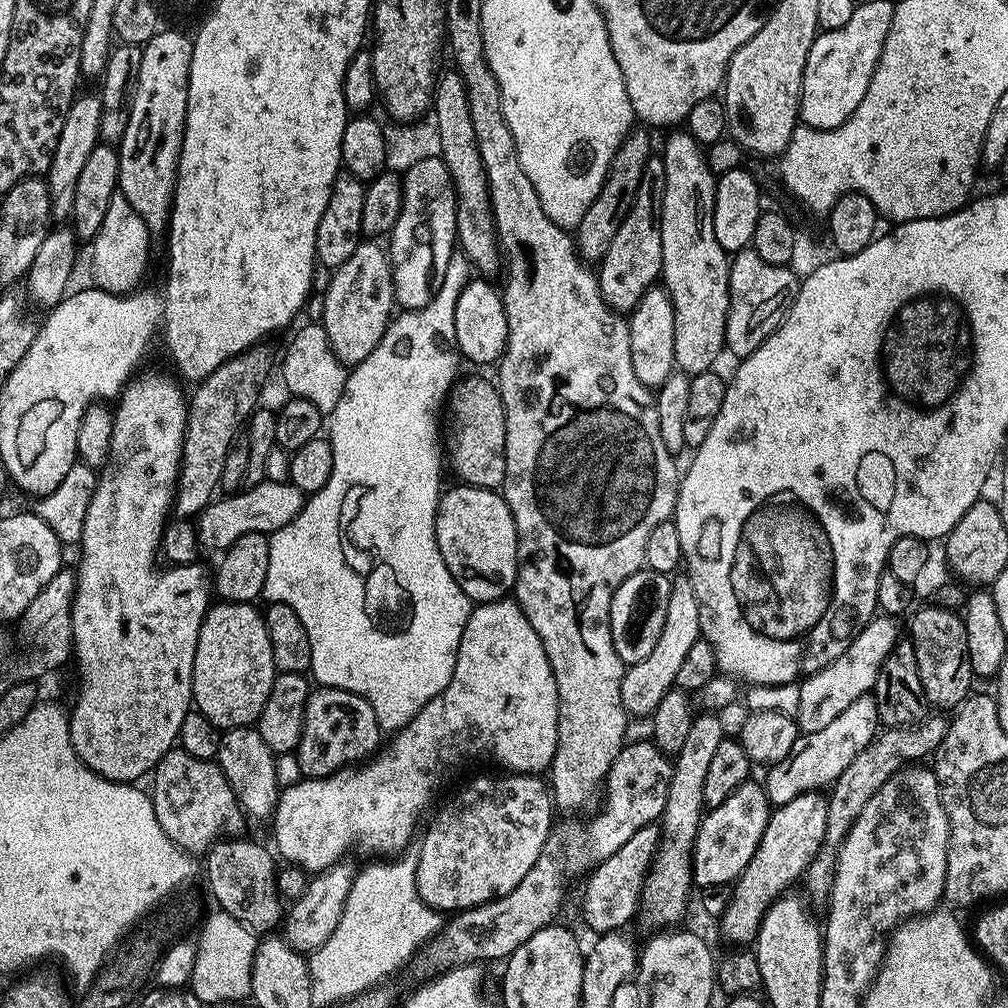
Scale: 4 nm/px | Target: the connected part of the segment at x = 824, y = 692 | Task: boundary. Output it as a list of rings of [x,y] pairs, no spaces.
[[[887,614],[871,617],[849,641],[848,647],[836,660],[819,671],[811,673],[799,683],[798,703],[794,707],[794,719],[799,731],[806,736],[824,730],[846,707],[867,695],[876,684],[884,659],[895,651],[902,630],[899,621]]]

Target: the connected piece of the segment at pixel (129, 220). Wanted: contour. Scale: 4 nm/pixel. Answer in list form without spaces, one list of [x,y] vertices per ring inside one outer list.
[[[117,195],[108,203],[106,218],[96,231],[96,239],[91,241],[92,280],[95,287],[113,294],[128,294],[139,282],[148,260],[148,239],[150,233],[144,219],[128,205],[126,198]]]

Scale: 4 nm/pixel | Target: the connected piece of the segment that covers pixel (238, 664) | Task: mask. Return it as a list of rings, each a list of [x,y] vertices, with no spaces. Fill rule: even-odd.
[[[220,602],[216,605],[209,607],[207,614],[204,616],[204,621],[200,627],[198,640],[196,642],[196,653],[194,654],[194,670],[192,671],[192,698],[195,707],[198,709],[206,719],[212,721],[220,730],[227,730],[229,728],[243,728],[249,722],[255,721],[256,717],[260,714],[260,707],[266,702],[266,698],[270,694],[270,686],[272,680],[278,671],[274,658],[272,657],[272,643],[270,642],[270,634],[268,627],[264,624],[264,617],[258,611],[252,609],[253,605],[248,602]]]

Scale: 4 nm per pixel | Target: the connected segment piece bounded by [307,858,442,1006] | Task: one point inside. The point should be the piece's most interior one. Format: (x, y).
(385, 921)

